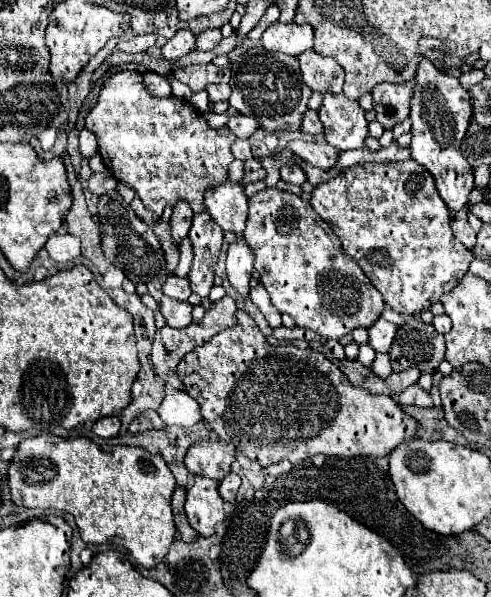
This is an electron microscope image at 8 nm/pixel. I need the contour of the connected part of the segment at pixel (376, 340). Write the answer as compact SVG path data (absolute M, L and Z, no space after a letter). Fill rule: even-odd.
M378 318L370 328L368 328L368 344L378 352L388 352L390 350L390 344L392 344L392 338L396 334L398 326L384 320L384 318Z

